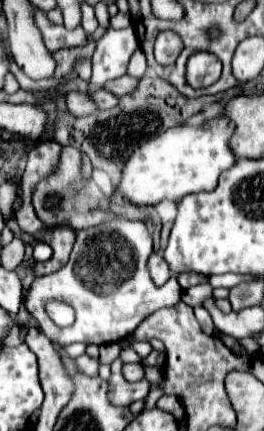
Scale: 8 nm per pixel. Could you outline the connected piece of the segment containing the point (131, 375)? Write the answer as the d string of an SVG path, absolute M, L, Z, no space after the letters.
M125 364L123 366L123 376L125 376L127 382L143 380L143 366L141 364Z

